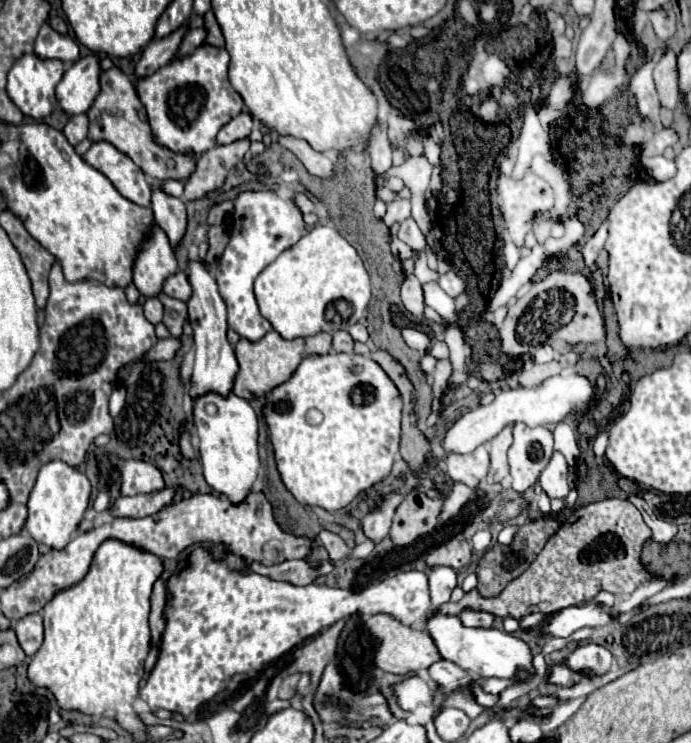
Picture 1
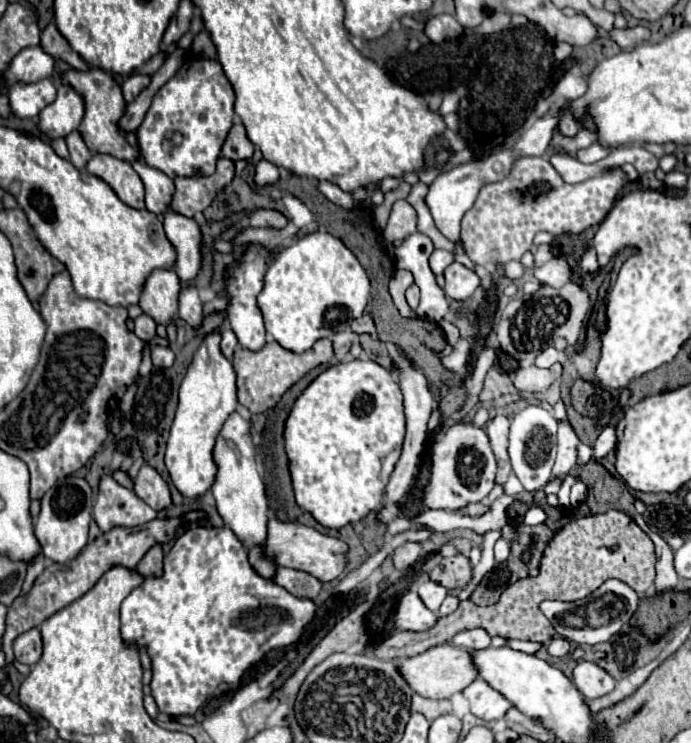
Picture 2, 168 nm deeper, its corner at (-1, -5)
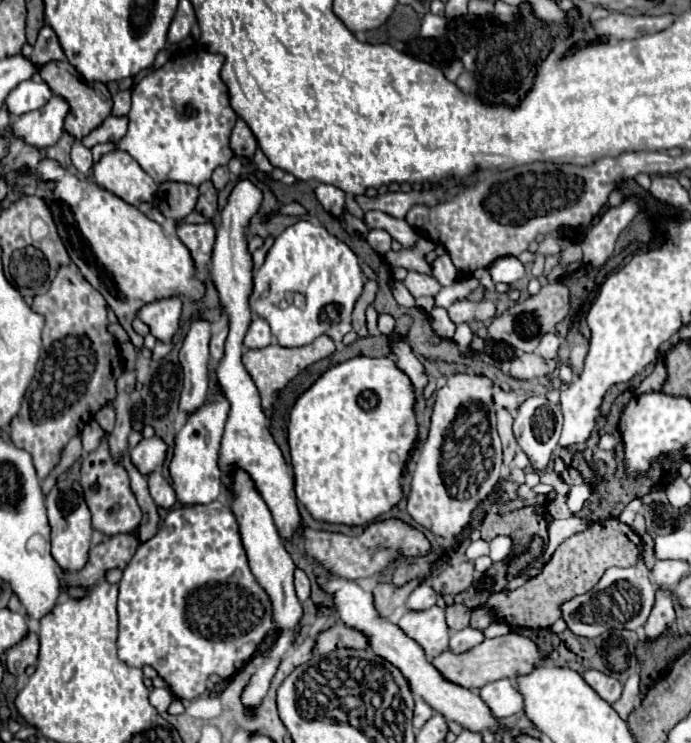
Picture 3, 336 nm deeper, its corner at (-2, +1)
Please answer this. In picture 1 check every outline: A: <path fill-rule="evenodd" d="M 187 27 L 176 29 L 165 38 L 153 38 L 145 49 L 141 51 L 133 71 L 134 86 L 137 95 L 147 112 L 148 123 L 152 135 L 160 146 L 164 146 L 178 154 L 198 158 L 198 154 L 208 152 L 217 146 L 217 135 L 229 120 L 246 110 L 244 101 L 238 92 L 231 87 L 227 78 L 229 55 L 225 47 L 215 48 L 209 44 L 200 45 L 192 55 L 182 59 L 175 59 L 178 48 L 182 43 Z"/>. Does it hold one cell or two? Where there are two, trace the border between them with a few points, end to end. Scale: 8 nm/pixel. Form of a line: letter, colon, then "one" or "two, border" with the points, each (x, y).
A: two, border (174, 59), (150, 75), (134, 80)

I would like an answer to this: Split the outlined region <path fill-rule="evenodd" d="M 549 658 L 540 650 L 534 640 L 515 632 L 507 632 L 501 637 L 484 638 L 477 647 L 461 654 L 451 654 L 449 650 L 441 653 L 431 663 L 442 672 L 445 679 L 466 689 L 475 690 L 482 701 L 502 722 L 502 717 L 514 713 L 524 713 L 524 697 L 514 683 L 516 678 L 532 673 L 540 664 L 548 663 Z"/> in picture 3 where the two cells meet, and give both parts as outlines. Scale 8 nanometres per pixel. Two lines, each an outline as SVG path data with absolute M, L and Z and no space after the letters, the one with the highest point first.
M507 632L501 637L484 638L477 647L461 654L451 654L449 650L441 653L431 663L442 672L445 679L452 681L466 689L480 690L480 688L497 681L497 679L511 679L532 673L540 664L548 663L549 658L540 650L534 640L515 632Z
M497 679L476 692L500 722L502 717L510 717L518 711L524 713L524 697L511 679Z

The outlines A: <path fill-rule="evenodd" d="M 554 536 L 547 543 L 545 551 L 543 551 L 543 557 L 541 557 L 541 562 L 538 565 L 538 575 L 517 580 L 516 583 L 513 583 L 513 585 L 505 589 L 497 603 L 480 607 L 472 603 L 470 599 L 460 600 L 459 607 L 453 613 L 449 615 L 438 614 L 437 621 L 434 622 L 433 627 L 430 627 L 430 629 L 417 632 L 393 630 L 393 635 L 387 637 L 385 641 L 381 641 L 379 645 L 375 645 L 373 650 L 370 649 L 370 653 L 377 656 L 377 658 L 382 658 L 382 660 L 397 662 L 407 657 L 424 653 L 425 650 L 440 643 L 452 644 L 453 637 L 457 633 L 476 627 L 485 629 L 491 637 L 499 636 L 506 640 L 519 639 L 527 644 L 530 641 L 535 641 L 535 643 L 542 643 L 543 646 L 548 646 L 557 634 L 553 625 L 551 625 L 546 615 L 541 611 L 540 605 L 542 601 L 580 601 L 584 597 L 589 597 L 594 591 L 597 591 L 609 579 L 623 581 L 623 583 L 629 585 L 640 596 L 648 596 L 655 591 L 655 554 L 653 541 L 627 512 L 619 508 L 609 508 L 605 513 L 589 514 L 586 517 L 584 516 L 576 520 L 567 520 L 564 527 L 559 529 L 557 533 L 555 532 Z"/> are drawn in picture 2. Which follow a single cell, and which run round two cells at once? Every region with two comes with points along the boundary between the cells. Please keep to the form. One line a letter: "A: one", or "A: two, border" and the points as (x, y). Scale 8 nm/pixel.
A: one

